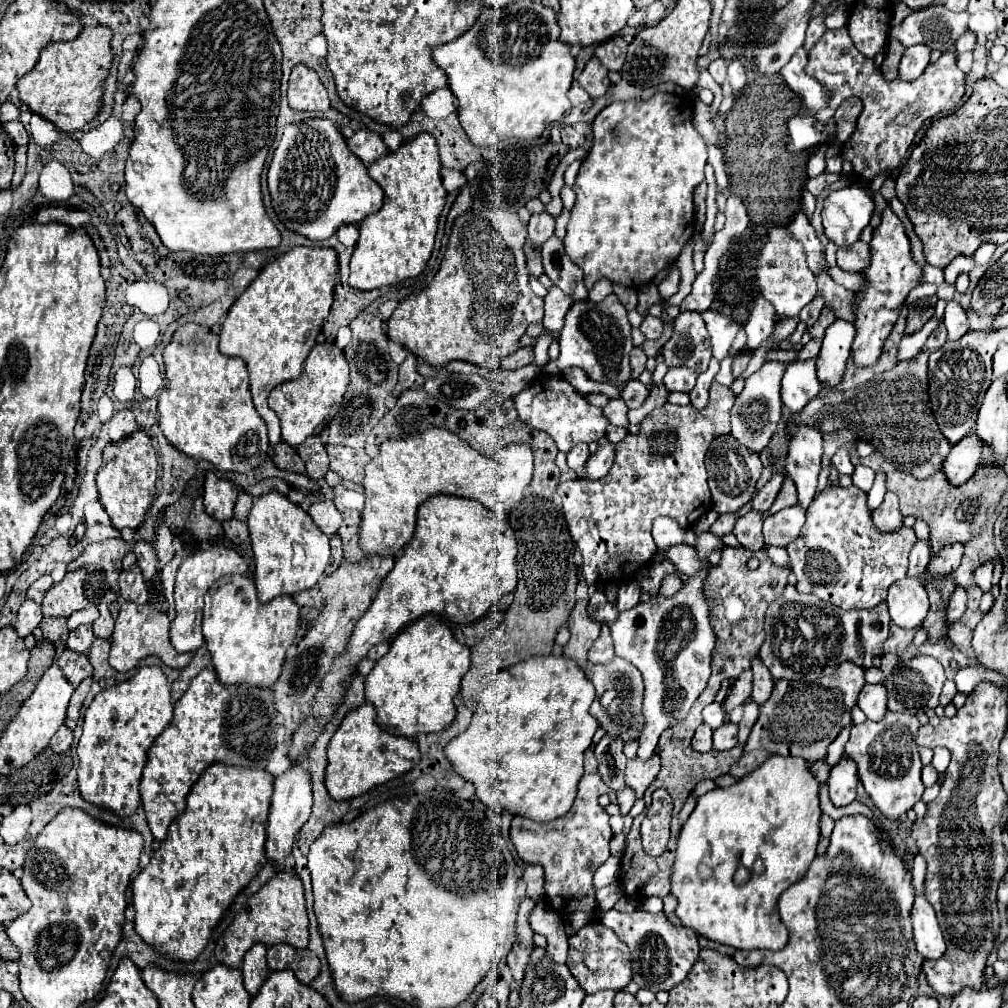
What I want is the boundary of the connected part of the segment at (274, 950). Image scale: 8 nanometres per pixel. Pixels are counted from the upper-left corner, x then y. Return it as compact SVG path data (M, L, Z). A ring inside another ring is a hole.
M277 943L267 949L267 961L271 971L291 969L299 981L311 985L319 973L319 959L309 949L297 949L287 943Z

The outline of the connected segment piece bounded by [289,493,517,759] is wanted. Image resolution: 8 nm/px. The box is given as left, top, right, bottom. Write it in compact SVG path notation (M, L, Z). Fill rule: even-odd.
M433 495L419 505L417 527L411 541L405 545L395 567L383 579L377 597L367 613L357 621L353 637L345 649L345 657L333 665L333 673L323 681L313 713L299 731L289 749L289 759L301 759L307 755L309 741L315 739L323 725L329 721L331 707L341 703L349 675L357 669L367 651L381 643L391 641L405 625L415 619L435 613L445 615L449 621L469 625L481 619L489 607L493 607L503 595L517 587L517 541L515 531L505 513L495 513L475 499Z

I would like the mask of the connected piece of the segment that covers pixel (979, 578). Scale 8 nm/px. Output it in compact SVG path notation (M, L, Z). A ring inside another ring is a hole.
M985 563L983 567L979 567L975 571L975 583L983 589L983 591L991 591L991 573L993 573L993 565Z

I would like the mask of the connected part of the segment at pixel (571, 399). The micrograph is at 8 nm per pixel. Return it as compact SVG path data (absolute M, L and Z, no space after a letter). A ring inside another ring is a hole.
M547 375L545 379L539 379L539 385L531 385L525 391L517 393L513 401L519 413L519 419L535 429L549 433L557 443L559 451L565 451L565 453L575 443L599 441L609 427L609 419L603 415L603 409L597 405L591 405L587 401L587 395L577 391L563 375Z

